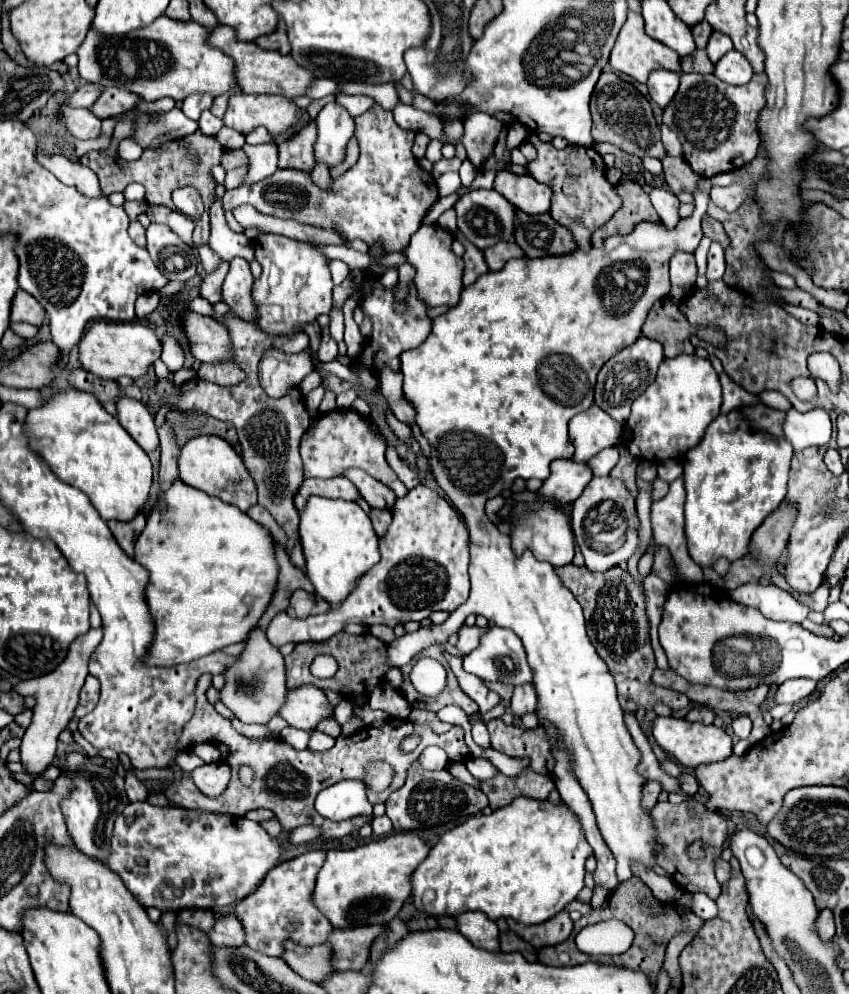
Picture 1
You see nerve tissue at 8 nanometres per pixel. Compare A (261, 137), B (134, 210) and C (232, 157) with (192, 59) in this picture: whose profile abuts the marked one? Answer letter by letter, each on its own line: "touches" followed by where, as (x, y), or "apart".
A: apart
B: apart
C: apart

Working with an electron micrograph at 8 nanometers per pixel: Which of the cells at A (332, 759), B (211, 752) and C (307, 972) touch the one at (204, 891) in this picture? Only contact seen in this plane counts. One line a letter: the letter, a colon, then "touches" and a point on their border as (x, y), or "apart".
A: touches (208, 811)
B: apart
C: apart

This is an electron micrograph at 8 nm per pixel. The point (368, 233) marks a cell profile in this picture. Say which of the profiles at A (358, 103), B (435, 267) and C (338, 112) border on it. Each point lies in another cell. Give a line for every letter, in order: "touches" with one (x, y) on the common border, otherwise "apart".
A: touches (365, 111)
B: touches (411, 237)
C: touches (353, 127)

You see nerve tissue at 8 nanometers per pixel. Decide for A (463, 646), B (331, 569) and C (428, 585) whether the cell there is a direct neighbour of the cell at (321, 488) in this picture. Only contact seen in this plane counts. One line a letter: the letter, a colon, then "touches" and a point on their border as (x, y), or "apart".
A: apart
B: touches (325, 497)
C: apart

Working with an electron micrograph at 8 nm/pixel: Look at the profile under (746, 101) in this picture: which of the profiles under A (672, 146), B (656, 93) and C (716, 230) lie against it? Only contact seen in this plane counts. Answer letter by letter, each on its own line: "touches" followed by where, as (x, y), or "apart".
A: touches (676, 135)
B: touches (675, 93)
C: apart

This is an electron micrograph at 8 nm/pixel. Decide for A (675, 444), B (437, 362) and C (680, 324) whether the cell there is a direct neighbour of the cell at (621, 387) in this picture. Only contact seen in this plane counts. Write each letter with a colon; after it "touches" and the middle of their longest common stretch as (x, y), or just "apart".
A: touches (642, 392)
B: touches (606, 361)
C: touches (656, 341)

